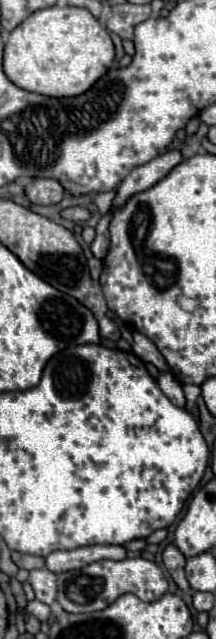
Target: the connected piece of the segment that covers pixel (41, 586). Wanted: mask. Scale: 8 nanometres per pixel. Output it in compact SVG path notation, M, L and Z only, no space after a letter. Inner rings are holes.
M48 568L30 570L30 584L36 592L36 600L44 604L52 604L56 600L56 574Z

